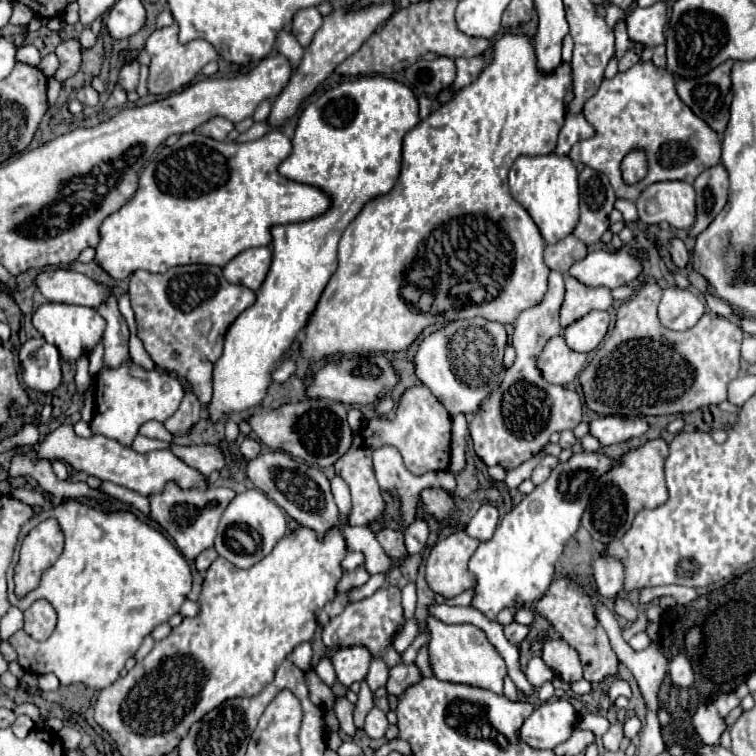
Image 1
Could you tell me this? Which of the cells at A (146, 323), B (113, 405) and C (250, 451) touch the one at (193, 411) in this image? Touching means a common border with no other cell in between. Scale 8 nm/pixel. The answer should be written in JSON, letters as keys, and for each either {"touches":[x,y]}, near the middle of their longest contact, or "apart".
{"A":{"touches":[196,395]},"B":{"touches":[178,405]},"C":"apart"}

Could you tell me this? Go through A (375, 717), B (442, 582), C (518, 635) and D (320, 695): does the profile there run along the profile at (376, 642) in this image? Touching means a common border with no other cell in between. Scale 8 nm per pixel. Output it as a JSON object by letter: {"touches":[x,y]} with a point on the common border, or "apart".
{"A":"apart","B":"apart","C":"apart","D":"apart"}

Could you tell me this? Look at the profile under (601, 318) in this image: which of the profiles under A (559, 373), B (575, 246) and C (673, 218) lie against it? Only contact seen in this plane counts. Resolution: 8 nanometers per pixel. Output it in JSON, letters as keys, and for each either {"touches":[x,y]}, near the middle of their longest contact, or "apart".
{"A":{"touches":[573,350]},"B":"apart","C":"apart"}

